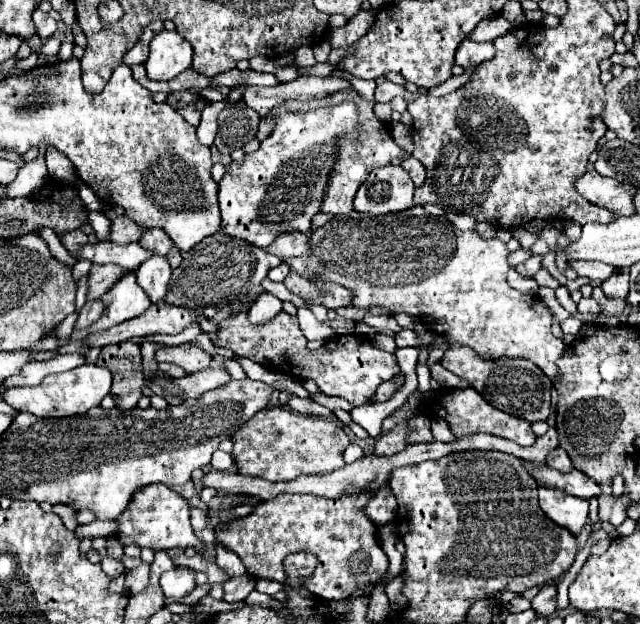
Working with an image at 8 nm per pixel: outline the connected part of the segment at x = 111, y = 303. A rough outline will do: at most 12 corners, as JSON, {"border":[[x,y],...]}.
{"border":[[126,272],[102,296],[104,312],[72,340],[136,318],[152,304]]}

